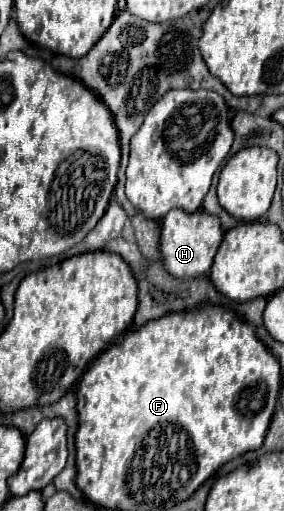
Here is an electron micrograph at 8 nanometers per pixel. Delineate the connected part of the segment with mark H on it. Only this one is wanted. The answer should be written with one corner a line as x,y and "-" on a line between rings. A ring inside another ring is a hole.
180,208
170,210
162,222
160,222
160,258
164,262
164,268
174,278
198,278
206,276
210,272
212,260
216,256
216,250
222,242
222,228
220,220
212,214
206,214
204,210
198,212
184,212

